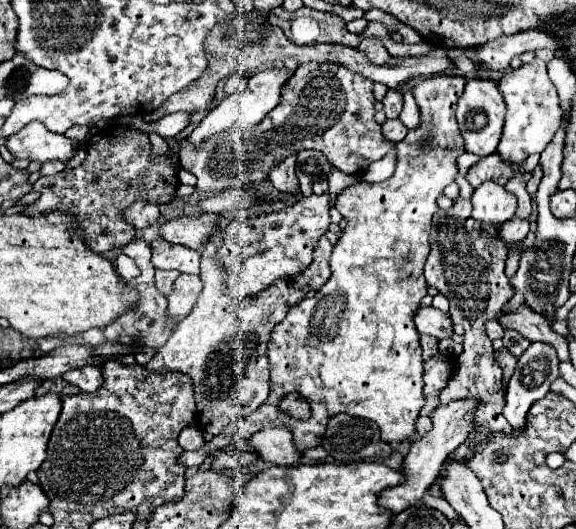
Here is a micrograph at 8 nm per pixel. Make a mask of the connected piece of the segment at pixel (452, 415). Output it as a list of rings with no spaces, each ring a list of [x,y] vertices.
[[[468,397],[468,399],[458,399],[452,401],[448,405],[438,405],[432,413],[432,431],[428,431],[428,435],[424,437],[416,437],[412,441],[410,453],[404,459],[404,483],[398,487],[390,487],[380,495],[380,505],[384,509],[390,509],[392,513],[400,513],[412,505],[416,505],[422,495],[426,493],[426,489],[436,481],[436,477],[440,475],[440,469],[444,465],[444,461],[448,459],[448,455],[466,441],[466,437],[472,433],[472,419],[474,419],[474,409],[476,409],[476,399]]]

